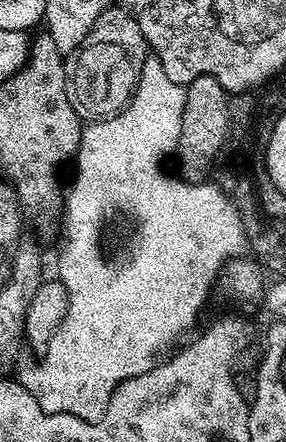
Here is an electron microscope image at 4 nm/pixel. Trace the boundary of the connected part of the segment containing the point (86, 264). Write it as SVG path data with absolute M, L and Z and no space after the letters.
M155 56L144 59L144 67L140 73L140 79L136 85L136 93L131 102L112 117L94 122L83 127L80 136L80 146L76 149L74 167L76 175L72 183L67 183L66 193L62 198L62 223L64 222L64 247L60 250L60 274L58 280L68 290L69 308L58 332L48 342L48 346L42 351L41 360L37 366L21 365L18 370L18 380L38 400L38 404L47 414L61 414L64 410L74 410L85 418L96 418L104 399L109 400L115 386L124 380L130 380L134 376L142 376L150 372L158 364L159 356L163 350L171 351L176 341L195 324L208 302L208 293L212 285L217 285L226 263L243 255L246 250L243 225L240 222L239 212L233 203L233 199L223 194L216 186L211 186L207 180L185 181L175 173L167 174L164 171L164 161L177 153L179 144L179 132L182 131L183 108L186 107L185 87L179 86L170 76L166 76L166 68Z

